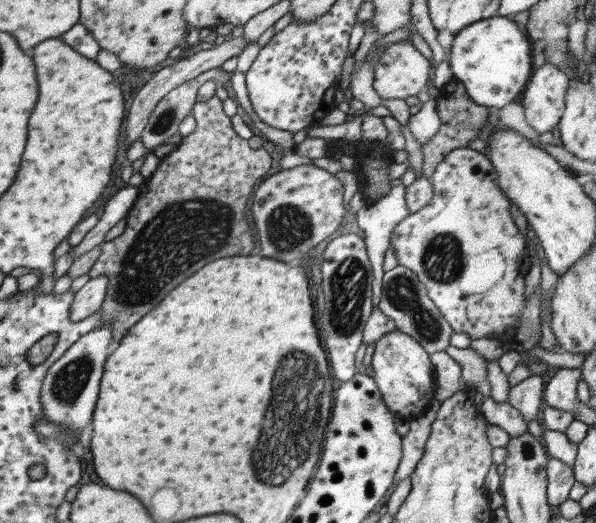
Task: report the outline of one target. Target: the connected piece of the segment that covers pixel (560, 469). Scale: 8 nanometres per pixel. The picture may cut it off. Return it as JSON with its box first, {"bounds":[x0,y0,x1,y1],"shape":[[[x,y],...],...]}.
{"bounds":[547,456,574,507],"shape":[[[550,456],[547,462],[547,499],[550,507],[560,507],[562,503],[569,501],[569,492],[574,483],[573,467]]]}

